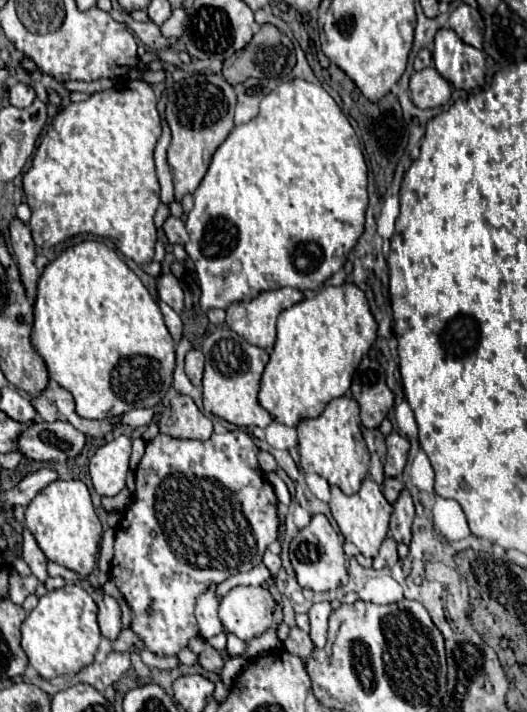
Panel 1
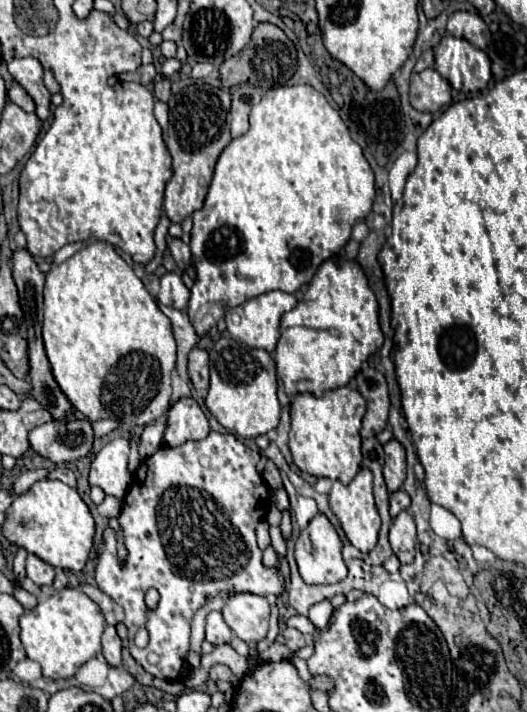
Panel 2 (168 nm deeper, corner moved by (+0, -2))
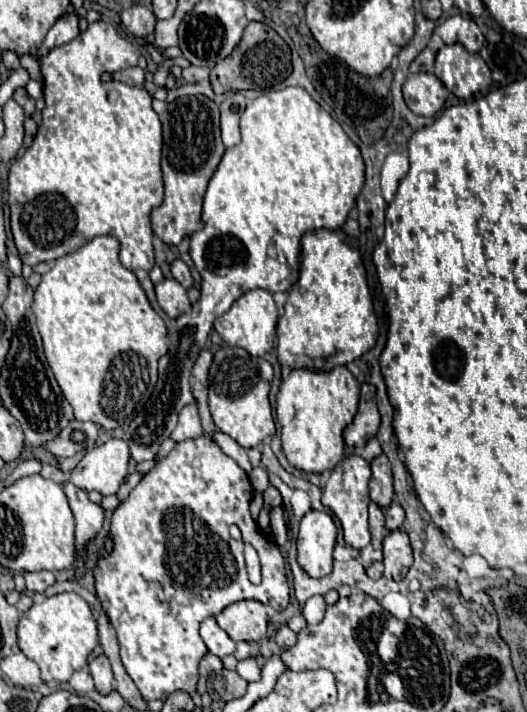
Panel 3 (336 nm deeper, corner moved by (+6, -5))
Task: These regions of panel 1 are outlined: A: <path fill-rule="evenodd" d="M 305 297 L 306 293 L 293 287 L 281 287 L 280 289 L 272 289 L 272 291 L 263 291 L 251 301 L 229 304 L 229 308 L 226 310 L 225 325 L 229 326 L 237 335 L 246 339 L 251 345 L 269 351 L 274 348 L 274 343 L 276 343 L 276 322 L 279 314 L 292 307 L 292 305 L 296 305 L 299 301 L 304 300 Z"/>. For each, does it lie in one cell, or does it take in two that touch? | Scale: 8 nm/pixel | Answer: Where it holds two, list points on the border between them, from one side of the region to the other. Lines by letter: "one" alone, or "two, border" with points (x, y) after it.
A: one

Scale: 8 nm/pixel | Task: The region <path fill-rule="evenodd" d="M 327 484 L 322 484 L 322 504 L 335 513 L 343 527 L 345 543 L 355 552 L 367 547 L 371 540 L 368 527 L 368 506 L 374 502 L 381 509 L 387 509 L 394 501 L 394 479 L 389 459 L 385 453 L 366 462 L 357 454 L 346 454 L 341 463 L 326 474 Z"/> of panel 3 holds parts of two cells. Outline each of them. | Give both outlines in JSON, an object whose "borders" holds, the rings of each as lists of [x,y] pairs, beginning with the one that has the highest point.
{"borders":[[[[346,454],[341,463],[326,474],[327,484],[322,484],[322,504],[335,513],[343,527],[345,543],[355,552],[367,547],[371,540],[368,527],[369,481],[372,478],[370,463],[357,454]]],[[[385,453],[370,461],[372,478],[369,481],[369,498],[381,509],[394,501],[394,479],[389,459]]]]}

